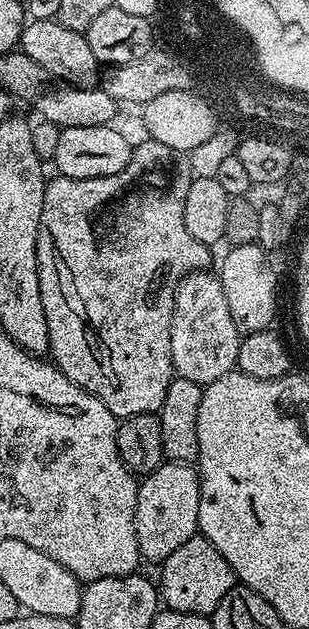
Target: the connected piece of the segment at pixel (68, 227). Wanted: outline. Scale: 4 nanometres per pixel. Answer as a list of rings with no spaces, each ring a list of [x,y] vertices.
[[[151,137],[143,142],[148,147],[148,173],[146,169],[140,169],[142,177],[134,179],[134,161],[129,161],[121,175],[128,175],[126,181],[136,181],[138,187],[148,191],[144,223],[136,223],[136,227],[134,221],[124,221],[124,217],[118,219],[116,203],[120,203],[120,193],[114,195],[112,201],[102,201],[98,207],[92,207],[92,219],[72,219],[72,223],[64,223],[64,241],[55,243],[55,249],[58,249],[64,264],[70,269],[70,277],[75,278],[82,308],[86,312],[86,337],[93,341],[94,354],[98,356],[98,363],[83,363],[74,373],[75,378],[85,391],[97,395],[106,409],[110,409],[110,413],[121,420],[136,414],[159,412],[166,401],[166,389],[170,389],[174,378],[170,353],[170,317],[174,313],[176,286],[189,271],[209,266],[209,244],[194,241],[184,220],[186,193],[194,178],[187,158]]]

